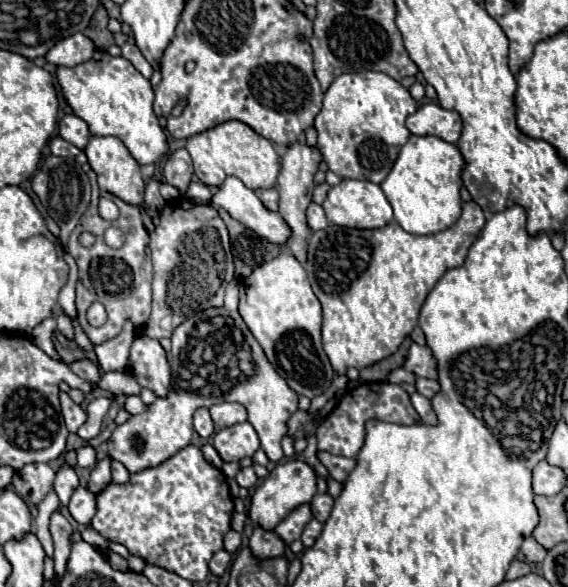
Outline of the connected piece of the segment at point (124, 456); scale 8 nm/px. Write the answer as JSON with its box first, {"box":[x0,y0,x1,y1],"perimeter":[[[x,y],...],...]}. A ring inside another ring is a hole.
{"box":[107,308,297,474],"perimeter":[[[227,308],[203,310],[203,314],[195,314],[195,318],[187,318],[187,322],[179,324],[171,342],[173,360],[169,364],[173,384],[169,394],[157,398],[145,412],[131,416],[125,424],[113,430],[107,442],[111,458],[123,462],[131,474],[159,466],[191,442],[191,420],[195,410],[219,402],[239,402],[247,408],[249,422],[257,430],[261,448],[269,460],[281,460],[281,438],[287,432],[285,422],[297,410],[297,394],[269,364],[263,348],[253,338],[243,318]],[[205,392],[219,392],[219,396],[207,396]]]}

